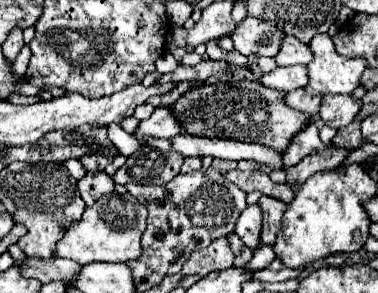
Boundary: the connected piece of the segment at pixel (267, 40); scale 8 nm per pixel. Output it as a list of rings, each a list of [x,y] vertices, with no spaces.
[[[246,17],[232,33],[234,49],[242,55],[266,55],[276,57],[286,33],[276,21],[264,21],[258,17]]]

